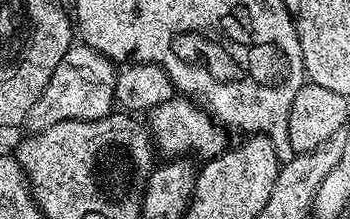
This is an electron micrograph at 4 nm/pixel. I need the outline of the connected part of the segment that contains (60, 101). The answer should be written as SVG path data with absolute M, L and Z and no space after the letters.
M75 43L68 50L68 54L60 58L60 66L56 66L48 86L44 86L44 94L36 98L36 106L32 106L25 127L30 128L31 133L43 132L56 126L56 122L95 120L109 116L116 108L114 91L118 75L115 61L92 50L87 44Z

